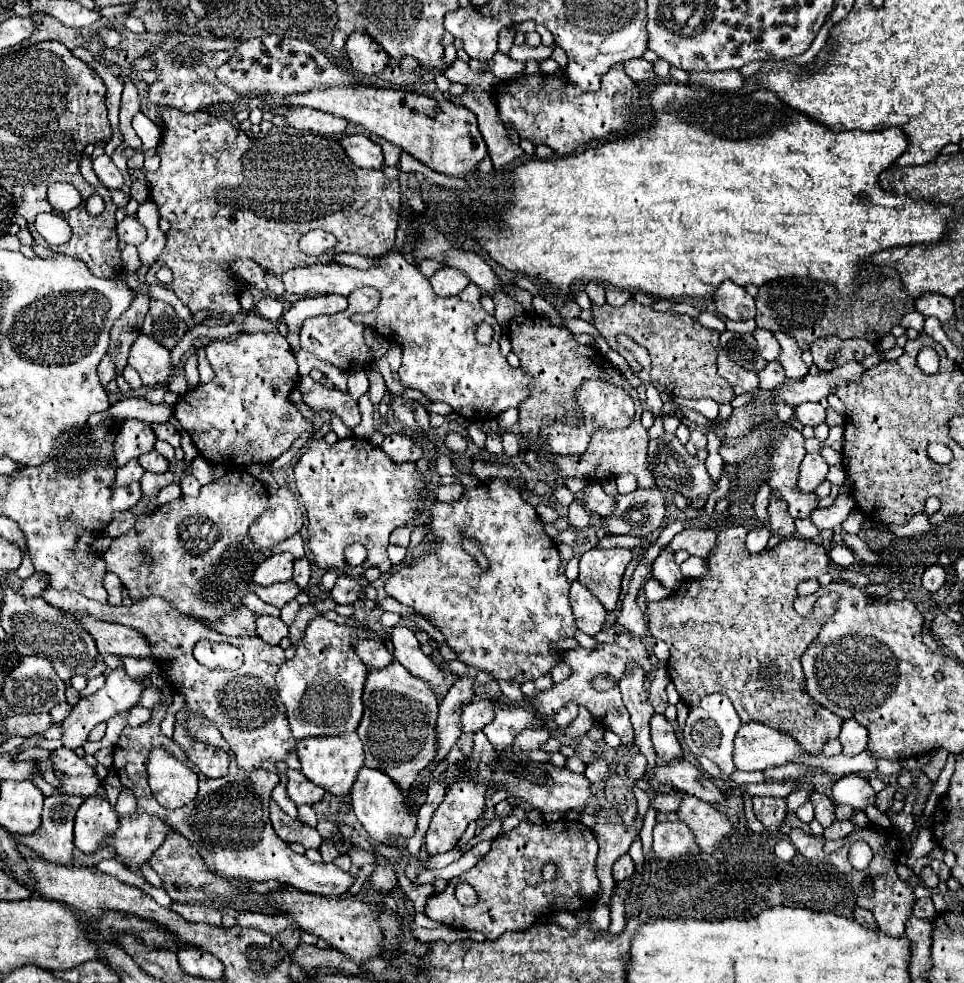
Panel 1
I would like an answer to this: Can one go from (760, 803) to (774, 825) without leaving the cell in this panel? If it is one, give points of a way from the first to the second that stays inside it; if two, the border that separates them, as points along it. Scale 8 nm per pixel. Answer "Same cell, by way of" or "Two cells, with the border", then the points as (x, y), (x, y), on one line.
Same cell, by way of (758, 811)

